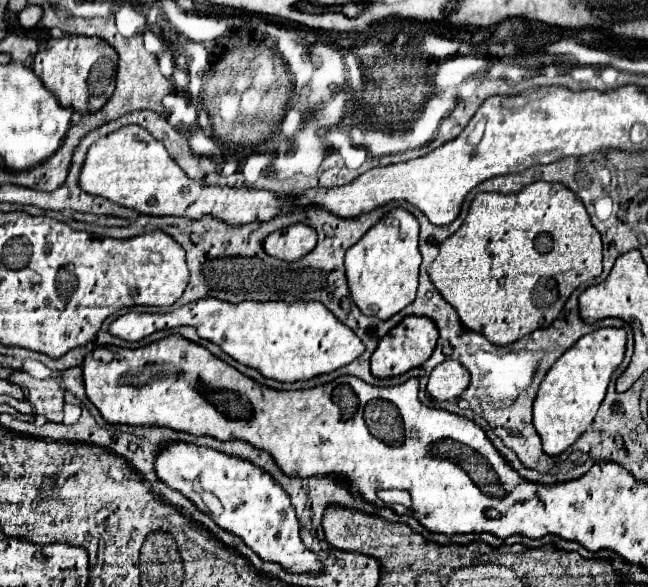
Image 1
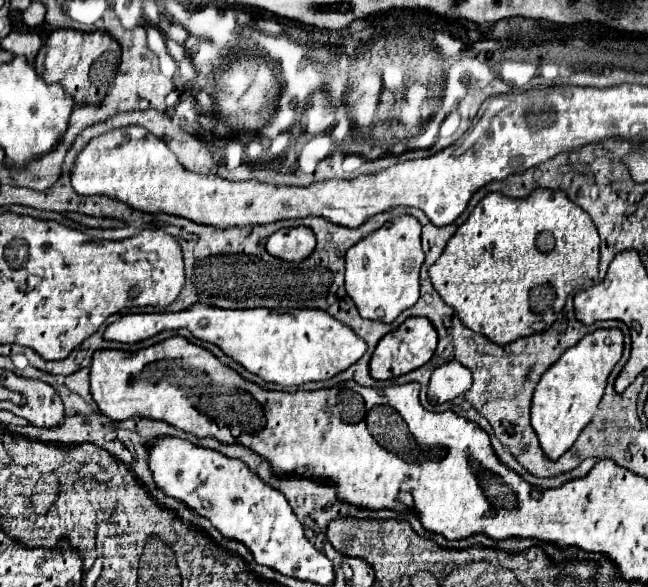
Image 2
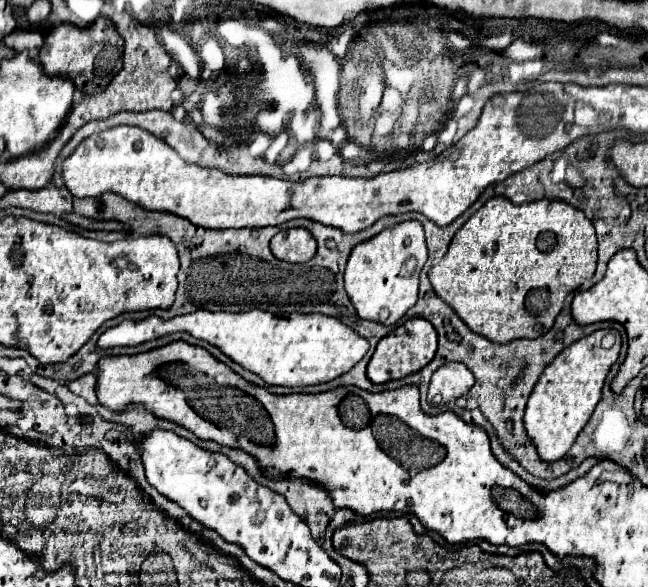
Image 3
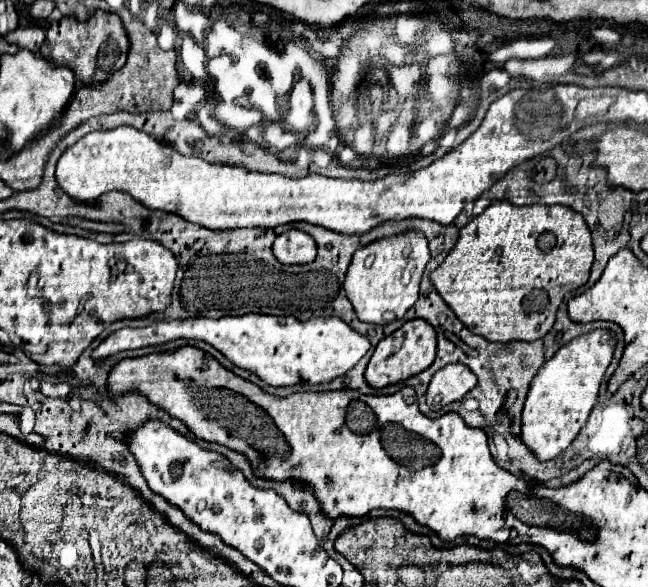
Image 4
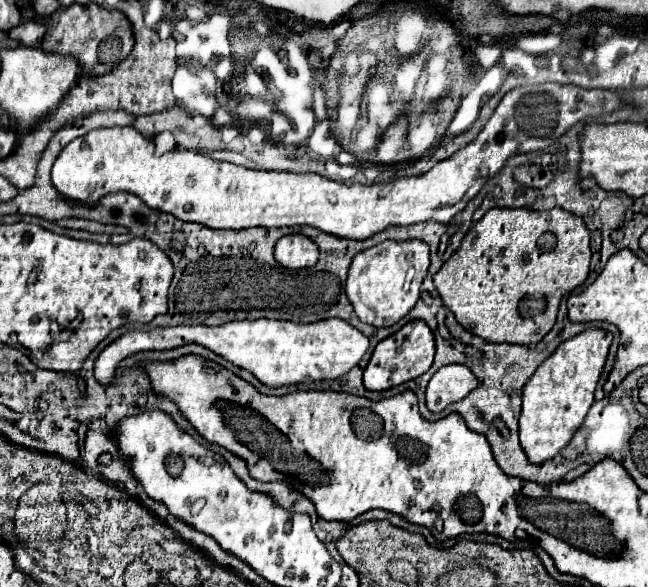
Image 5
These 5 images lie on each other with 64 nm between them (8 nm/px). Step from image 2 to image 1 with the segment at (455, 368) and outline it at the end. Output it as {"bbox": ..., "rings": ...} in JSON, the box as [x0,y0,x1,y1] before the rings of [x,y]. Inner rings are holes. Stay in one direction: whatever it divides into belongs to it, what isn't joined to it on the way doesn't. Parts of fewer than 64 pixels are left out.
{"bbox":[428,360,470,400],"rings":[[[444,360],[438,364],[428,380],[428,394],[436,400],[452,400],[458,398],[470,382],[470,374],[464,366],[460,366],[454,360]]]}

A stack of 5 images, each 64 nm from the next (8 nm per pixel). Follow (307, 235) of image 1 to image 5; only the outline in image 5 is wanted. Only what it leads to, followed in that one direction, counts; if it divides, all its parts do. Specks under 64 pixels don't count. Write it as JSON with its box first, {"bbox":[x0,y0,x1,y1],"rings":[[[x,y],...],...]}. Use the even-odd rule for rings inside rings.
{"bbox":[274,234,318,270],"rings":[[[288,234],[276,242],[274,258],[292,270],[310,268],[318,260],[318,246],[304,234]]]}

